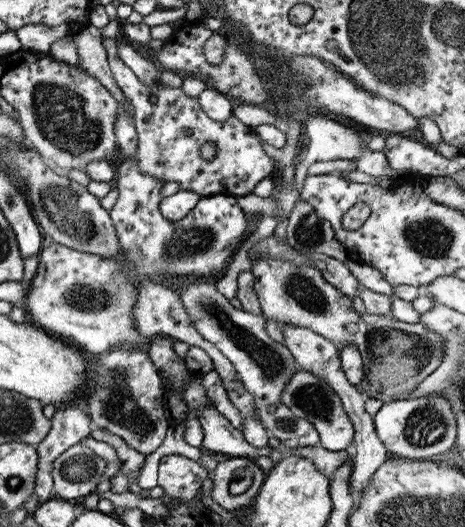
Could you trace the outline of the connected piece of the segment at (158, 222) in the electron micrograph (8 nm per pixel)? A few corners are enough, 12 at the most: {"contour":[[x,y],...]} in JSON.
{"contour":[[117,108],[108,217],[122,255],[55,242],[17,304],[82,351],[150,340],[138,280],[224,276],[253,232],[234,196],[163,215]]}

